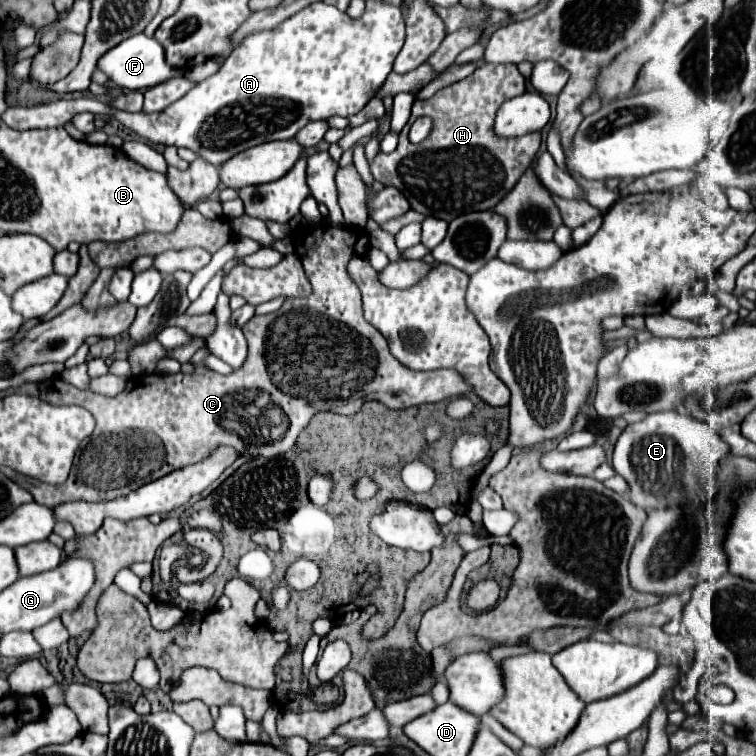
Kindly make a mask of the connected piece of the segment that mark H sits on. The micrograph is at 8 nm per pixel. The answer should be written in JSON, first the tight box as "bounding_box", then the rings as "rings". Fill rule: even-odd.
{"bounding_box":[370,63,540,221],"rings":[[[486,63],[466,79],[440,89],[434,97],[414,101],[410,121],[400,133],[396,151],[390,155],[380,151],[370,163],[374,179],[386,187],[400,189],[412,209],[436,219],[452,221],[462,213],[492,209],[506,197],[526,167],[532,165],[540,147],[540,133],[500,139],[492,131],[496,109],[522,93],[524,77],[516,65]],[[418,117],[432,117],[432,131],[422,143],[414,145],[408,141],[408,129]]]}

